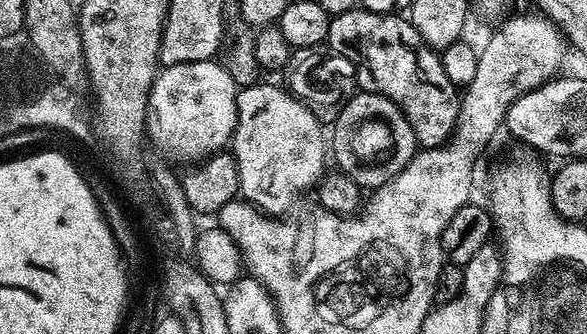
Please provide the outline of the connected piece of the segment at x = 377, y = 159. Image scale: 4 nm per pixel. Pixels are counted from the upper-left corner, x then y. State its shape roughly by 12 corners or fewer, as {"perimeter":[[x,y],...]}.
{"perimeter":[[356,92],[332,123],[332,162],[373,192],[419,149],[392,100]]}

